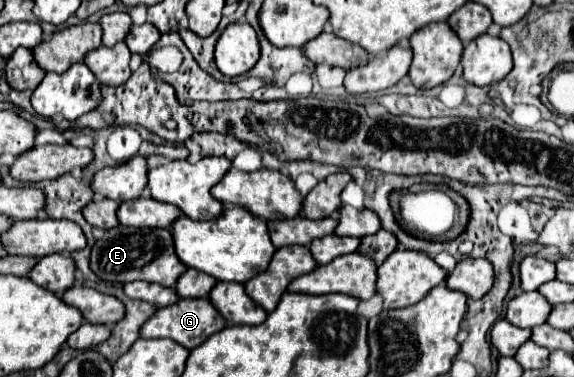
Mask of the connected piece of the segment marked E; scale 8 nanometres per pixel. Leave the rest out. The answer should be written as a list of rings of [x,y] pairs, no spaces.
[[[116,226],[104,232],[102,238],[98,238],[90,252],[90,268],[92,272],[106,282],[132,282],[132,280],[146,280],[156,282],[168,288],[174,288],[178,276],[186,270],[186,266],[178,260],[172,244],[172,234],[166,228],[128,228],[128,226]]]

